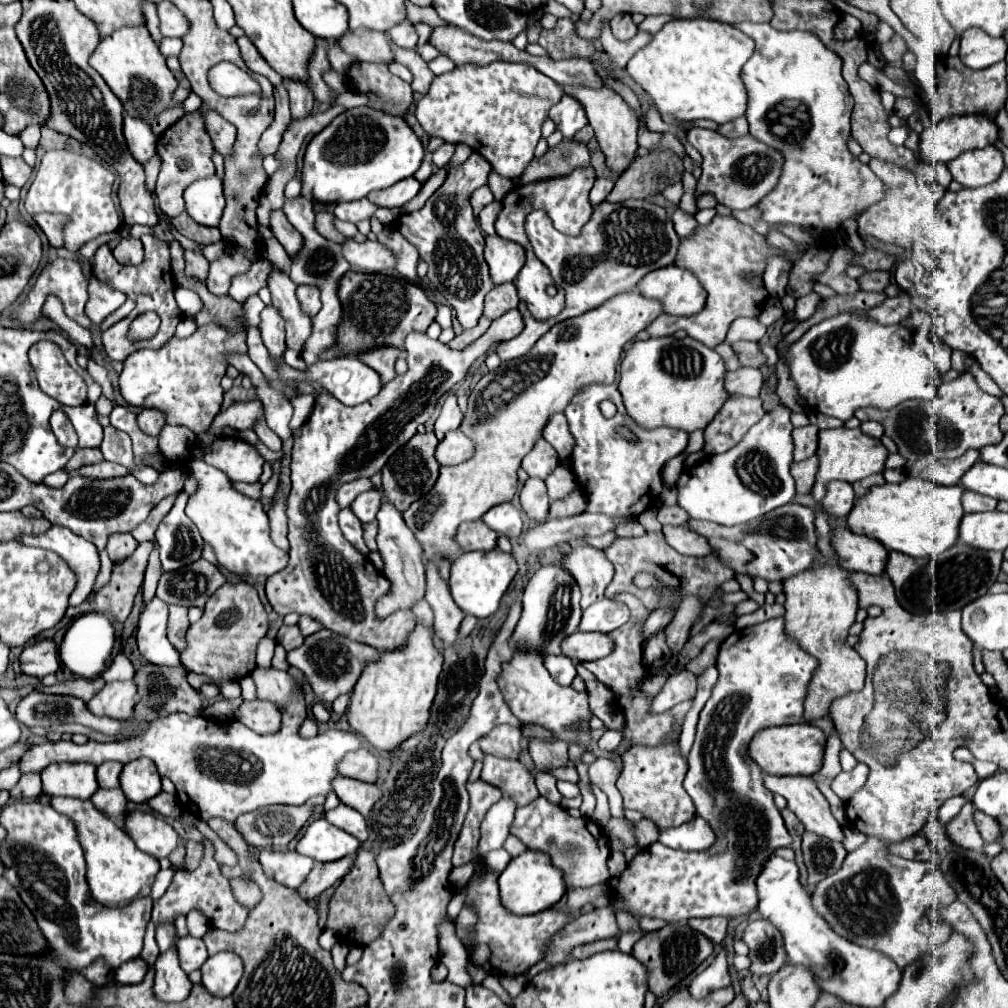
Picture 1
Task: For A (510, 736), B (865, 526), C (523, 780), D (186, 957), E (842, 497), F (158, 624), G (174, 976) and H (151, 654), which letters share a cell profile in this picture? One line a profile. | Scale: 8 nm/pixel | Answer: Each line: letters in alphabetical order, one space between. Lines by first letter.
A
B
C
D
E
F H
G

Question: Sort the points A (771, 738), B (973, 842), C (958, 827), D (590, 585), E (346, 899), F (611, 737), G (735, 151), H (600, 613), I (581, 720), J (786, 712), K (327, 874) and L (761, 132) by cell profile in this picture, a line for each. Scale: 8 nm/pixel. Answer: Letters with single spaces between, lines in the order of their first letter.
A
B C
D
E
F
G
H
I
J
K
L

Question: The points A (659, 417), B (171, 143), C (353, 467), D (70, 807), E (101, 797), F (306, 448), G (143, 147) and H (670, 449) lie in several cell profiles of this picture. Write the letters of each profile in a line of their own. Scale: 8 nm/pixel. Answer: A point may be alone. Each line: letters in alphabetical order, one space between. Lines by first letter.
A
B
C F
D
E
G
H

